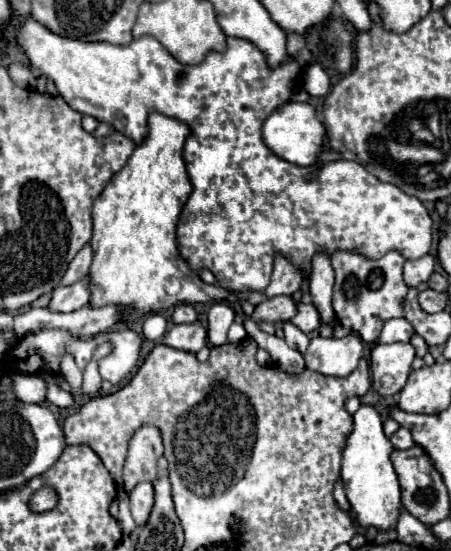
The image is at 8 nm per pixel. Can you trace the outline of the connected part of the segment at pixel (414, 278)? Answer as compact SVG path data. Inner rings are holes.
M430 254L418 258L418 260L408 260L404 264L404 282L410 288L416 288L418 284L426 282L434 270L434 258Z

